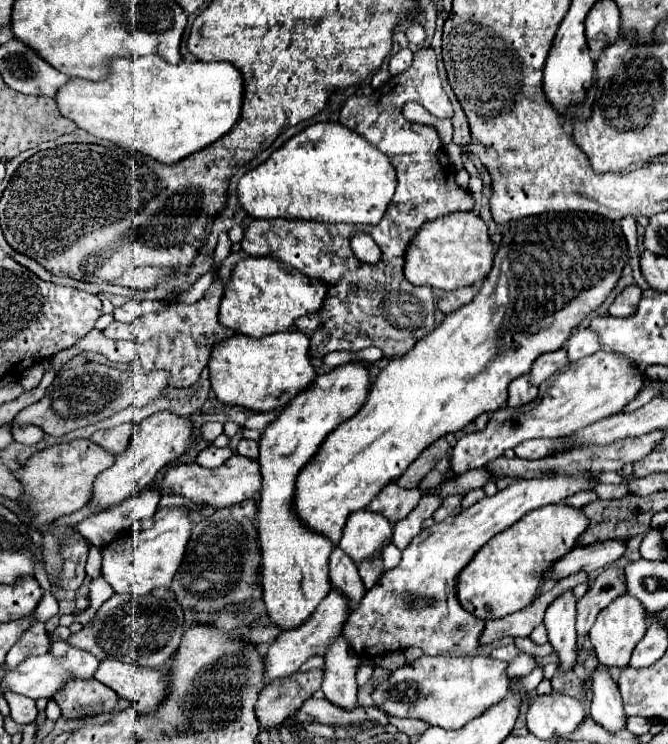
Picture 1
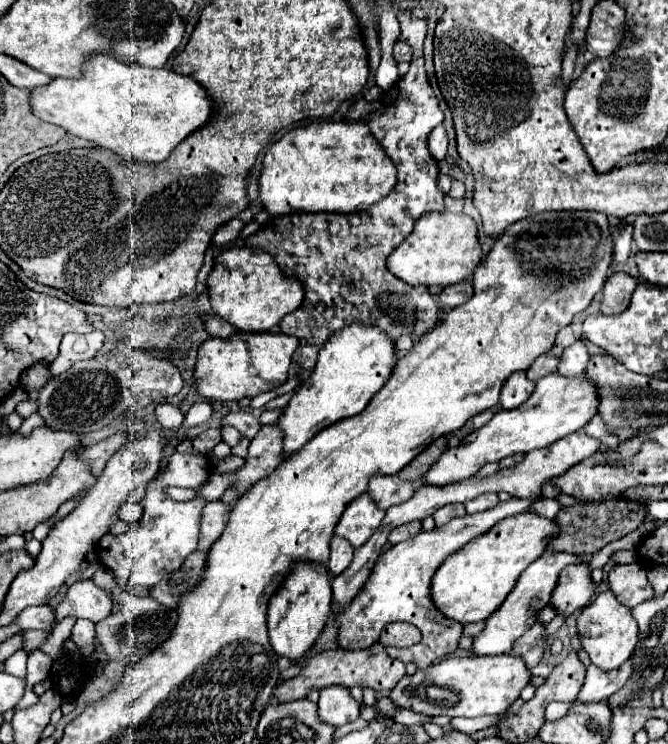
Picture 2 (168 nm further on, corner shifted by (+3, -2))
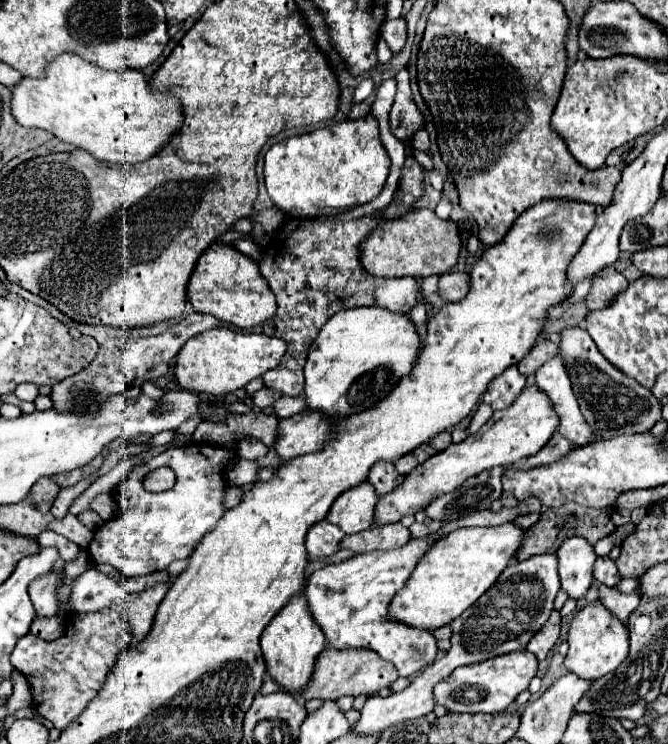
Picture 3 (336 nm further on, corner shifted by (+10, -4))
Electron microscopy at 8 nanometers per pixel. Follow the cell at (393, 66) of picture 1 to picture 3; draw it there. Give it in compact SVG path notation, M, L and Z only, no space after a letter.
M399 17L395 21L385 21L385 25L381 25L381 37L389 45L391 53L397 55L407 41L407 25L405 25L403 17Z

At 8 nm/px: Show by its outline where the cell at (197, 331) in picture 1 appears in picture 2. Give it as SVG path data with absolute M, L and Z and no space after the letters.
M204 317L202 321L206 325L206 331L212 337L228 337L228 335L236 333L236 329L230 323L226 323L224 319L220 319L220 317Z

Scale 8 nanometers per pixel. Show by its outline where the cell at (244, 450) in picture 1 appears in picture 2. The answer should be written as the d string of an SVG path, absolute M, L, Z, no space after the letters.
M236 411L236 413L228 413L222 423L220 423L220 429L224 427L234 427L238 429L244 437L248 439L254 439L256 433L260 431L260 419L256 415L252 415L250 411Z

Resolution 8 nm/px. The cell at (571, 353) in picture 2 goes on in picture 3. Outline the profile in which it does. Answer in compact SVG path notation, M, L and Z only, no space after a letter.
M561 357L549 359L541 369L535 373L537 387L545 391L561 419L559 433L569 437L575 445L587 445L593 443L593 431L589 429L581 411L577 397L573 394L569 373L565 369L565 363Z

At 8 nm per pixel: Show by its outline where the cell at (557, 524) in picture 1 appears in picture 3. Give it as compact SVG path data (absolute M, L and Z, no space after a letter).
M505 523L497 527L465 527L451 531L445 541L437 541L431 551L417 563L417 569L409 577L407 585L395 595L389 615L411 627L421 627L435 631L443 625L451 625L469 605L493 587L493 581L503 569L511 565L517 555L525 531L515 523Z

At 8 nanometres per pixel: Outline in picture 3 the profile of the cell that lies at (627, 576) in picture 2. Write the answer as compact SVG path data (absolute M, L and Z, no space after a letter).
M599 557L599 559L597 559L595 569L593 569L593 577L595 577L599 583L611 587L611 589L621 581L621 573L619 573L619 569L615 567L615 563L613 563L609 557Z

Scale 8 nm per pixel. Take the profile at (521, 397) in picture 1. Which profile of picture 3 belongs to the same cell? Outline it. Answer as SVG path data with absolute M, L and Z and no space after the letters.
M513 365L489 383L489 389L483 395L483 401L495 411L497 409L507 409L519 397L523 387L525 387L525 377Z

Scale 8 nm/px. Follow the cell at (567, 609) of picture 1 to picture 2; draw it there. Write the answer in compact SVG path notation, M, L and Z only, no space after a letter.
M572 563L560 571L560 579L550 603L556 607L560 615L572 615L572 611L588 605L596 587L598 585L592 579L590 563Z

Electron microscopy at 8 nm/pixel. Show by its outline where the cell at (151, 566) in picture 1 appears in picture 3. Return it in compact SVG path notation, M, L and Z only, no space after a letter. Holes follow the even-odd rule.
M191 443L187 447L167 449L149 459L143 467L133 469L119 487L121 495L117 495L117 499L121 503L121 515L97 529L93 541L89 543L93 561L97 565L109 563L117 567L125 577L139 577L163 571L175 559L189 557L201 537L223 517L223 495L227 489L223 475L227 471L229 459L233 457L233 445L217 447ZM163 465L175 471L175 487L163 493L145 491L143 479L147 477L147 473Z

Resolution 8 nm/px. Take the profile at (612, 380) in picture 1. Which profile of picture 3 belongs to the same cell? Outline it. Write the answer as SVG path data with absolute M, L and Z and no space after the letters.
M537 385L525 387L515 403L503 411L495 411L493 417L475 433L469 435L461 443L451 443L445 451L429 457L423 465L417 465L413 473L405 475L405 481L389 495L381 497L375 509L373 527L395 523L405 515L415 515L425 509L433 499L457 489L465 479L491 469L505 467L523 461L525 457L535 455L557 431L557 413L553 413L553 405L549 405L549 397L537 389Z

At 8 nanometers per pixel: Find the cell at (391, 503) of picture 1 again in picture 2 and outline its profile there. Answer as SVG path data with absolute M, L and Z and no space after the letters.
M374 475L368 491L380 509L388 509L408 501L416 487L412 481L402 481L398 475Z

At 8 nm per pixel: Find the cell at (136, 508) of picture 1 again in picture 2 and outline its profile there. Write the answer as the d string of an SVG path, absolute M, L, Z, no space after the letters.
M128 501L122 509L120 509L120 519L124 519L126 523L136 523L142 515L142 509L138 507L138 503L132 503Z

